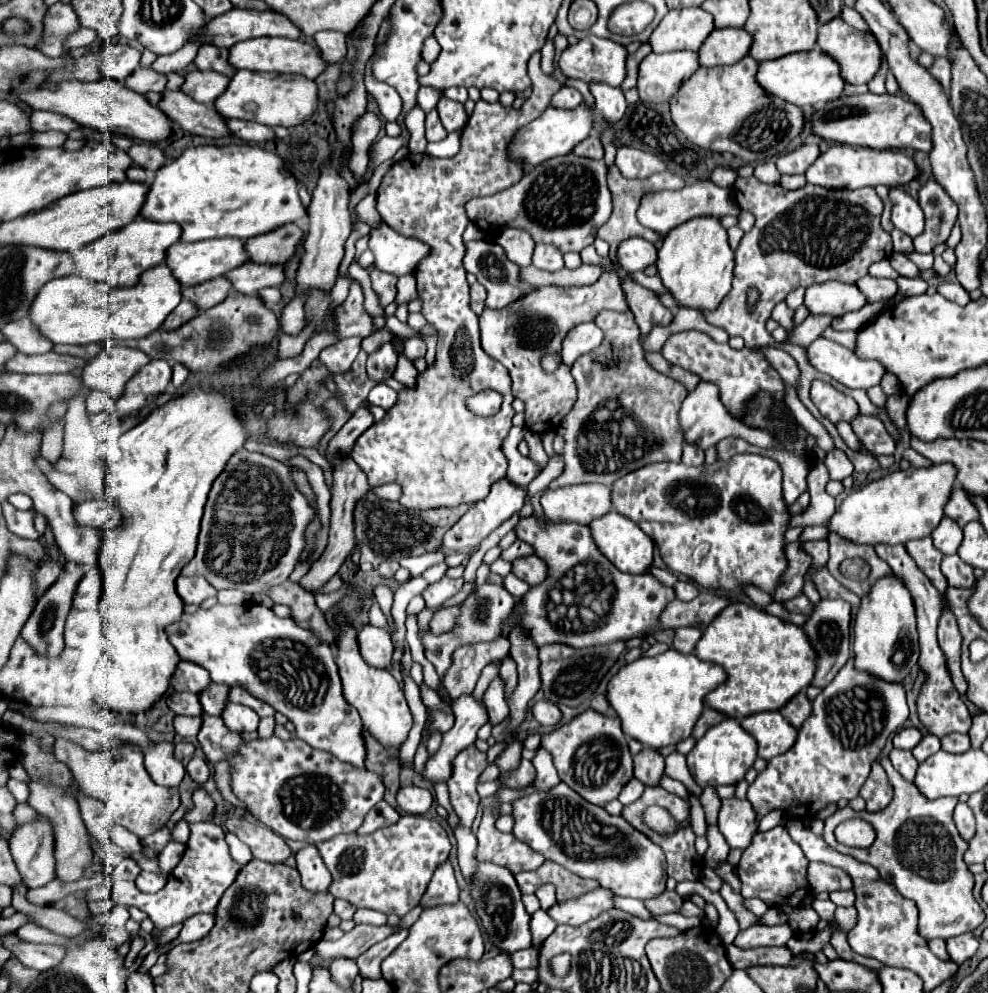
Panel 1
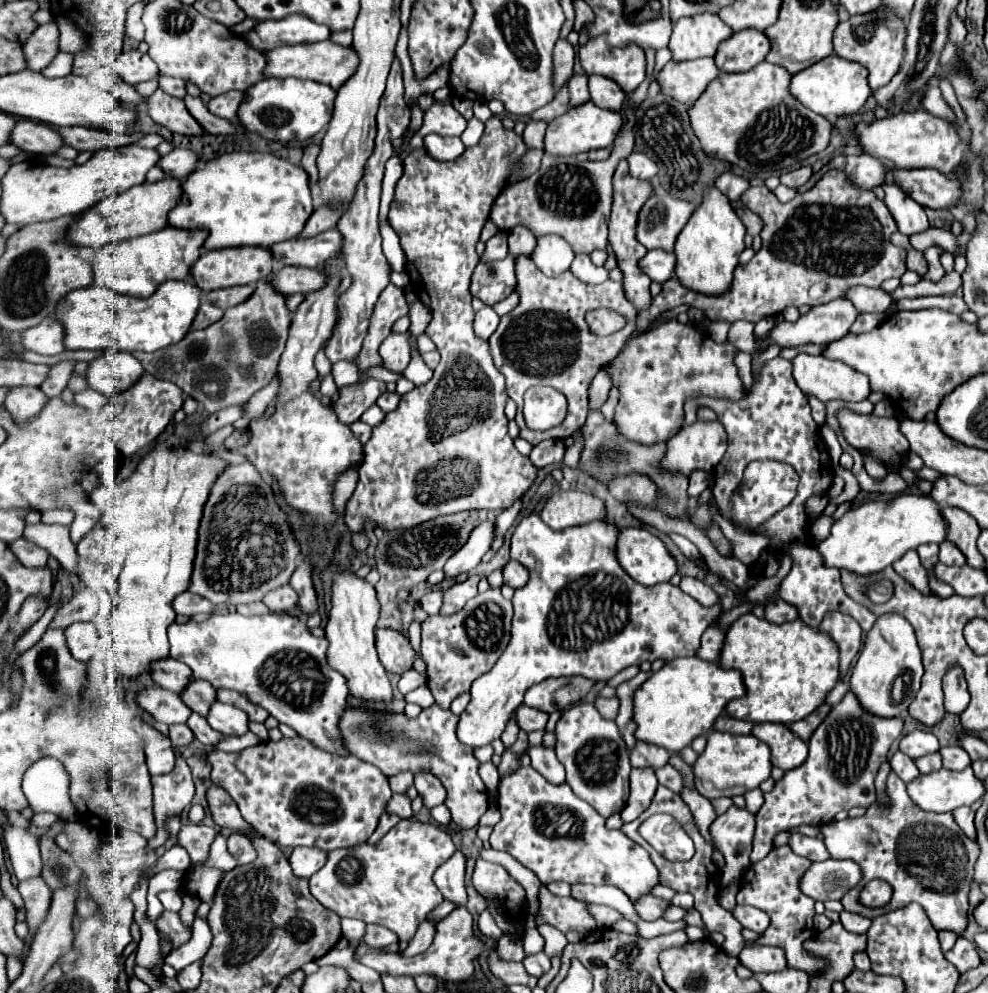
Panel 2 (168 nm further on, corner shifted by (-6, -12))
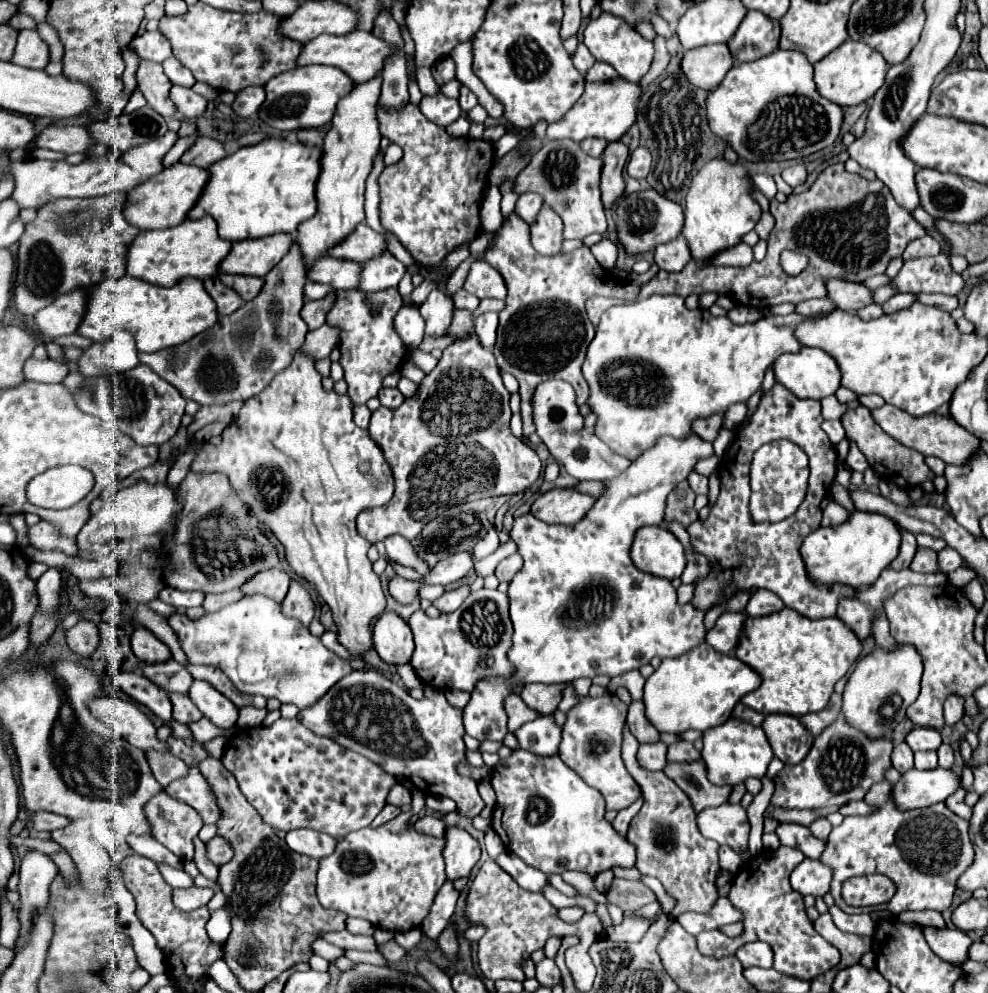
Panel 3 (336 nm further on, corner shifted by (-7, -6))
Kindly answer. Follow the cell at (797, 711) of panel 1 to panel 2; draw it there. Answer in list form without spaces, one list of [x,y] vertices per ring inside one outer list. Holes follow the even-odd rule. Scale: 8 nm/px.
[[[821,705],[819,709],[815,709],[811,715],[807,715],[805,719],[801,719],[801,721],[795,721],[795,723],[791,723],[789,725],[789,729],[795,733],[795,735],[799,735],[803,741],[809,741],[809,737],[813,735],[813,731],[819,727],[819,723],[825,719],[825,715],[829,713],[829,705]]]

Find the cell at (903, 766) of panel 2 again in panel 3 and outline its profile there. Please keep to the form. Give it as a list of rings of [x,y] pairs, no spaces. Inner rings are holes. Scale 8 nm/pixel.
[[[904,741],[898,743],[898,745],[894,745],[894,751],[892,751],[892,767],[898,769],[900,773],[906,773],[908,769],[914,767],[912,749]]]

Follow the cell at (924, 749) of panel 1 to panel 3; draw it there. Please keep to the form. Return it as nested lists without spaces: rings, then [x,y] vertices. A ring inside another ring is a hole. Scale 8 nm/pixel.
[[[918,751],[914,753],[914,767],[916,769],[936,769],[938,767],[936,751]]]

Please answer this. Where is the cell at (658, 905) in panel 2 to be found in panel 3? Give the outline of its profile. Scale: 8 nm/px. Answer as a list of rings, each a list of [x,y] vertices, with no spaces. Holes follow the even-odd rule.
[[[614,877],[610,891],[606,893],[606,901],[620,907],[622,911],[636,911],[652,901],[656,901],[656,895],[640,881],[628,881],[628,879],[618,879]]]

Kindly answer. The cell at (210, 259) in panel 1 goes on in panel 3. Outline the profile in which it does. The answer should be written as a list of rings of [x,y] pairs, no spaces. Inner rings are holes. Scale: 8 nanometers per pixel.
[[[274,233],[260,239],[238,241],[232,245],[228,257],[220,263],[220,271],[264,277],[274,265],[282,261],[292,243],[294,239],[290,233]]]

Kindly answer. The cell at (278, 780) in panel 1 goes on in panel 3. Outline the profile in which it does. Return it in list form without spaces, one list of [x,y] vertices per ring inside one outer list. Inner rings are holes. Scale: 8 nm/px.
[[[278,719],[268,727],[236,731],[226,743],[222,763],[270,827],[284,833],[308,827],[336,839],[368,827],[396,783],[396,777],[384,773],[364,755],[308,731],[298,719]]]

